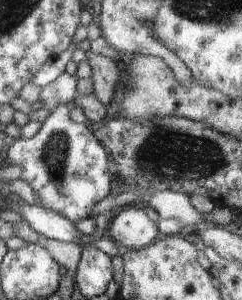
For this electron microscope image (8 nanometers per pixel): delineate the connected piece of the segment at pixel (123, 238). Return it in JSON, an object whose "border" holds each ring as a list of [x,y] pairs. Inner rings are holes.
{"border":[[[131,204],[114,212],[105,234],[122,249],[138,249],[151,244],[158,232],[157,225],[145,213],[144,205]]]}

